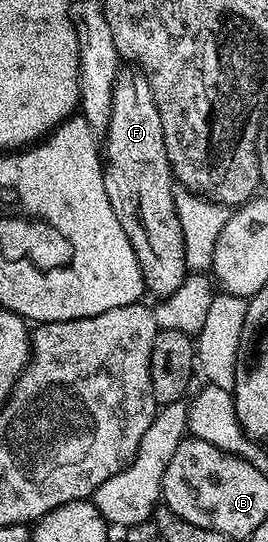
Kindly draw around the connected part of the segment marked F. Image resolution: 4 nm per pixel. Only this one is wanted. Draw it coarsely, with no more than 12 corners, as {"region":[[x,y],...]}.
{"region":[[142,72],[115,76],[105,195],[146,292],[189,274],[161,131]]}

